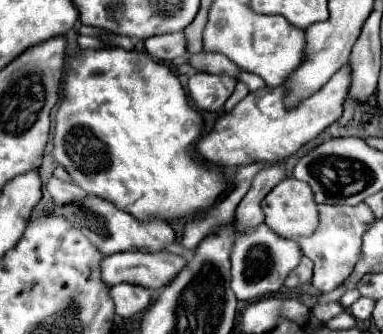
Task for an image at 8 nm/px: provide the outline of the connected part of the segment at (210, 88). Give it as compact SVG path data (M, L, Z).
M194 73L188 79L190 99L200 111L222 111L226 99L232 95L236 79L226 75L210 75L210 73Z

